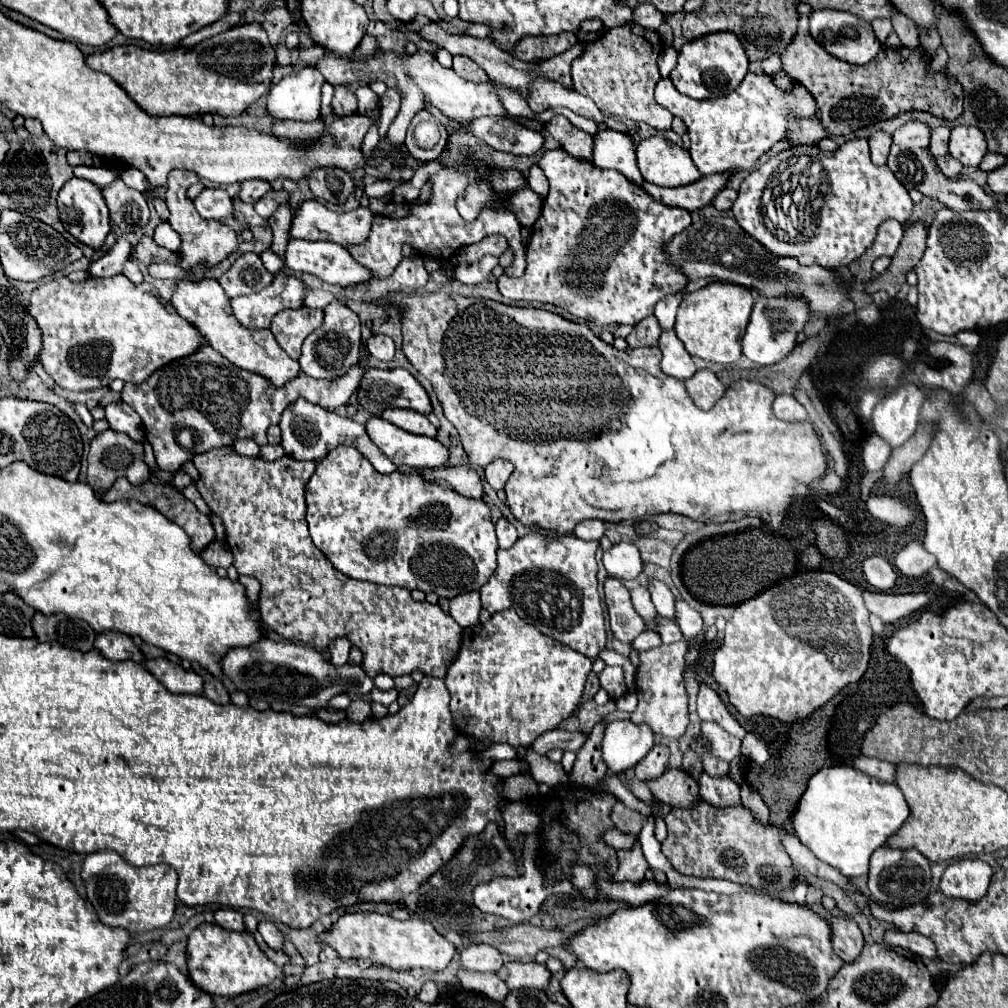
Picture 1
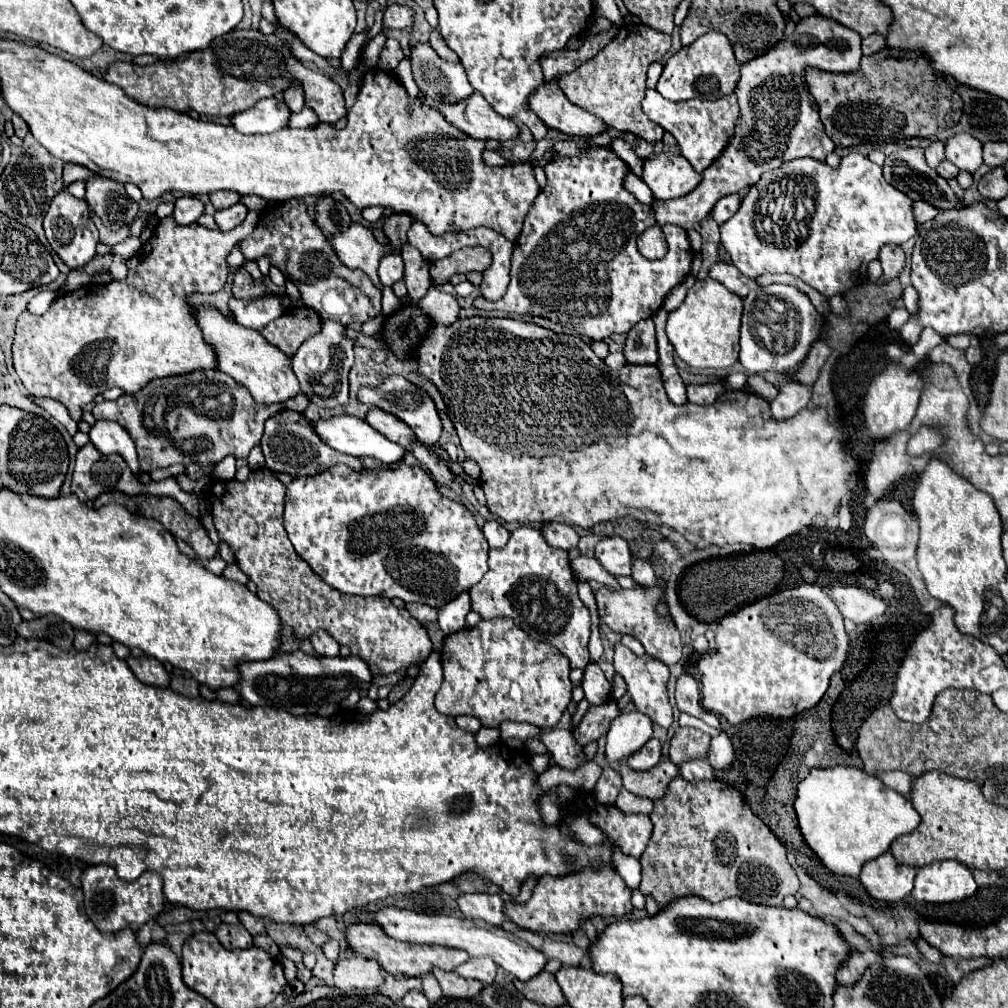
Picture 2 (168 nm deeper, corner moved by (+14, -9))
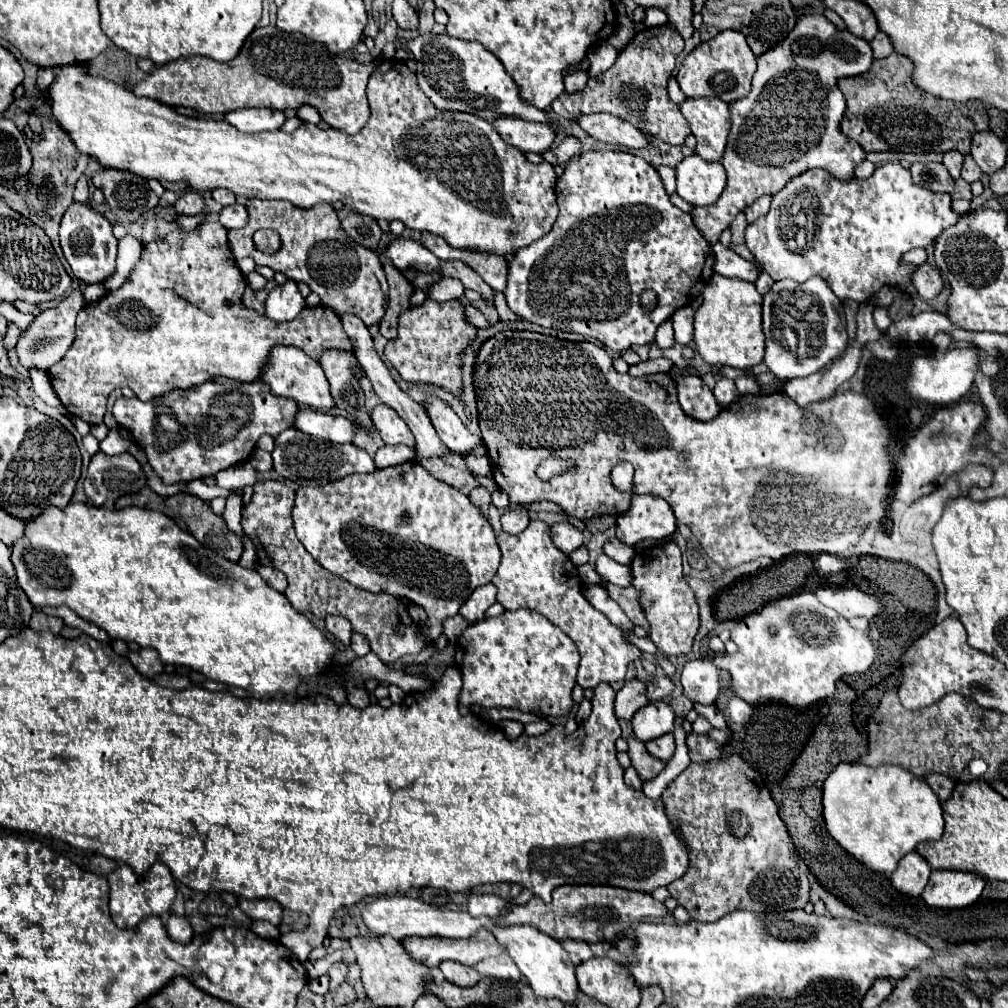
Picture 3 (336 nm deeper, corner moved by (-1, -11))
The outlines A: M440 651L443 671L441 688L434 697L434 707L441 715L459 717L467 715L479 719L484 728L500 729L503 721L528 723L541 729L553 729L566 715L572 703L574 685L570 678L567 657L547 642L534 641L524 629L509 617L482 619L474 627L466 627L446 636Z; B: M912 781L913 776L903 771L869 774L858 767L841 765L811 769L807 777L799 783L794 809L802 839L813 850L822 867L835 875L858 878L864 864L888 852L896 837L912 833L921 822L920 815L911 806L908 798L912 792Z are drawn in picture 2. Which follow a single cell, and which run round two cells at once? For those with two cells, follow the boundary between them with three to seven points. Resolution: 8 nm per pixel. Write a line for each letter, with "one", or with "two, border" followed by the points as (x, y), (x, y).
A: one
B: two, border (873, 775), (884, 784), (907, 797)

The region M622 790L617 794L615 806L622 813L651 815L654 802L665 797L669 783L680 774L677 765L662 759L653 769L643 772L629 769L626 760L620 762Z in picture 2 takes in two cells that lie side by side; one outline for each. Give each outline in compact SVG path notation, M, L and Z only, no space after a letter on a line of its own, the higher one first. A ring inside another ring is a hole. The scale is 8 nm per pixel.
M666 759L660 760L653 769L643 772L629 769L626 760L622 760L620 764L621 768L618 774L620 774L622 780L622 788L630 791L633 795L637 795L637 797L654 802L665 797L669 783L680 774L680 767Z
M622 788L620 793L617 794L617 799L614 804L622 813L641 813L642 815L649 816L651 812L653 812L654 801L637 797L637 795L633 795L630 791L626 791L626 789Z

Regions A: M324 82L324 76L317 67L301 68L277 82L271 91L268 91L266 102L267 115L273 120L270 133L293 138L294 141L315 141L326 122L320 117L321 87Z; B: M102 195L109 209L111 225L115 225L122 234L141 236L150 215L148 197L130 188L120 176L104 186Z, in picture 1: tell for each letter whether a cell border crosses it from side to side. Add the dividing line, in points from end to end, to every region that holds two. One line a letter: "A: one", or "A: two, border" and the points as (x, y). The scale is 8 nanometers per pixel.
A: two, border (319, 116), (310, 122), (295, 119), (273, 120)
B: one

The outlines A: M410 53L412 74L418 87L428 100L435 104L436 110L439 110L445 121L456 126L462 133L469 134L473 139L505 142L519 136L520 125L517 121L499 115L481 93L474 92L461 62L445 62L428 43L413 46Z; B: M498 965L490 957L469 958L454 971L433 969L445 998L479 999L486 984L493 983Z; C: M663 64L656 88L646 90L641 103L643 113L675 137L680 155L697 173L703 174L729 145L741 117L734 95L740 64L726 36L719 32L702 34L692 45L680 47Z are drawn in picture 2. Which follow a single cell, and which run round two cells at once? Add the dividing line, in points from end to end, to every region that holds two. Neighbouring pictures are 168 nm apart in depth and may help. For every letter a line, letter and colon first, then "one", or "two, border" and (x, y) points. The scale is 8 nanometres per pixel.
A: two, border (473, 91), (470, 95), (454, 103), (434, 103)
B: two, border (453, 971), (461, 976), (478, 979), (486, 983)
C: two, border (656, 88), (665, 98), (674, 101), (693, 97), (713, 99), (733, 94)

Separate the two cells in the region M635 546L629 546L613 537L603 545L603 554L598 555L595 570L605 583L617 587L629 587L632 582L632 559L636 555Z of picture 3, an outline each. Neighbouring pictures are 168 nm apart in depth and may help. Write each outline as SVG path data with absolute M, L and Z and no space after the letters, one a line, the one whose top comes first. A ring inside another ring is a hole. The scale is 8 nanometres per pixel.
M613 537L603 545L603 553L620 565L631 565L636 552L635 546L626 545L617 537Z
M600 554L596 558L595 570L605 583L617 587L629 587L632 582L631 568L629 565L620 565L608 555Z

